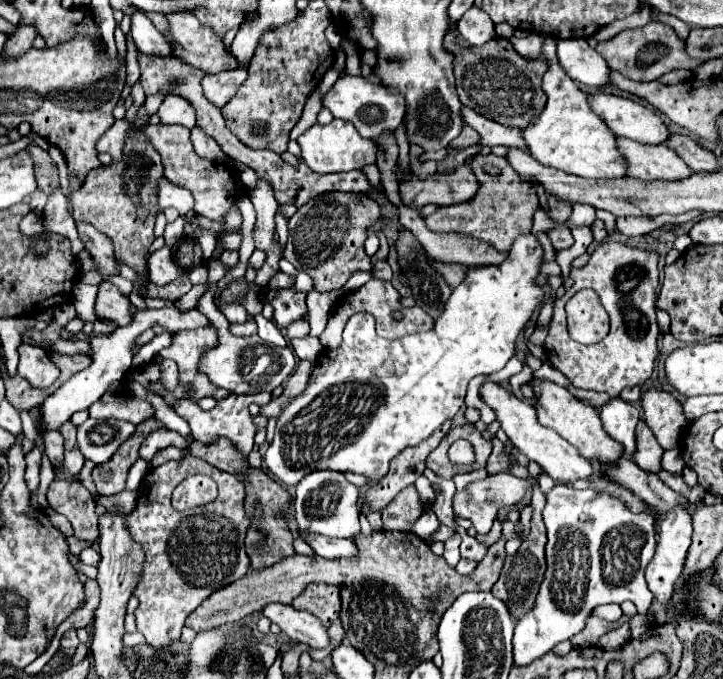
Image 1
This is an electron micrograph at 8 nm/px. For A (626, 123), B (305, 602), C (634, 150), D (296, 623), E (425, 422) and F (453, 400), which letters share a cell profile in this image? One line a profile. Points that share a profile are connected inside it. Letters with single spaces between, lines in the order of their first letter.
A
B
C
D
E F

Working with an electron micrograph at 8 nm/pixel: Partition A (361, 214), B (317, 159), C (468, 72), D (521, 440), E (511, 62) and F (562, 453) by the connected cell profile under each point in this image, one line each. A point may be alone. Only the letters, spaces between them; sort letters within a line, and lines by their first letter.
A
B
C E
D F

